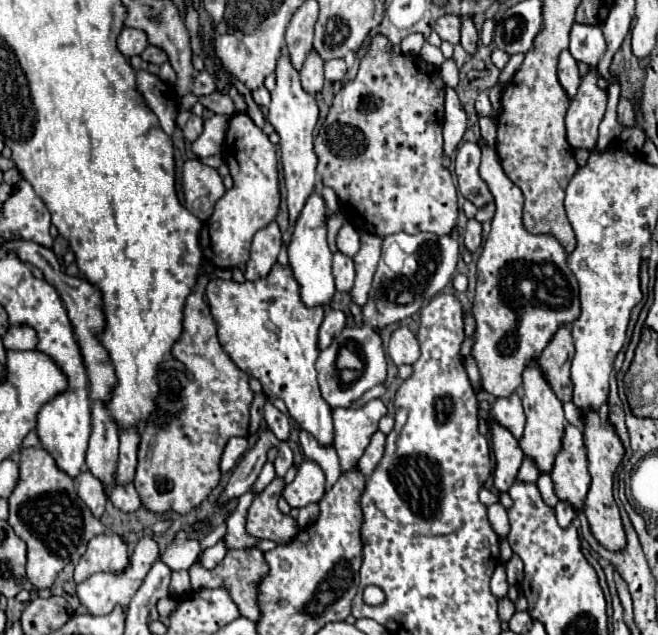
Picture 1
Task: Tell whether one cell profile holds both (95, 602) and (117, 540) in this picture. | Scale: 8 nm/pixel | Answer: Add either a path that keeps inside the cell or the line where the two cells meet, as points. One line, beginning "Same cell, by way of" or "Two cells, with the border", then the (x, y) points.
Two cells, with the border (76, 584), (81, 584), (95, 573), (111, 572), (121, 574), (128, 567), (130, 560)

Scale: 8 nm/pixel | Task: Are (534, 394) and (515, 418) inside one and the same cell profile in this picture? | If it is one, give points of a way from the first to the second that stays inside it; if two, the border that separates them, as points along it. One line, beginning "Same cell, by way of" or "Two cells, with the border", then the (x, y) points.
Two cells, with the border (518, 440), (522, 439), (526, 423), (526, 415), (522, 404), (521, 393)

